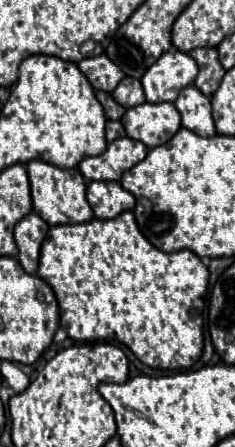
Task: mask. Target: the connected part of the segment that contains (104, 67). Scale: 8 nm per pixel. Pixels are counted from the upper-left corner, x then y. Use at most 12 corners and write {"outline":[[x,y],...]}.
{"outline":[[106,54],[78,68],[94,90],[112,92],[124,72]]}

